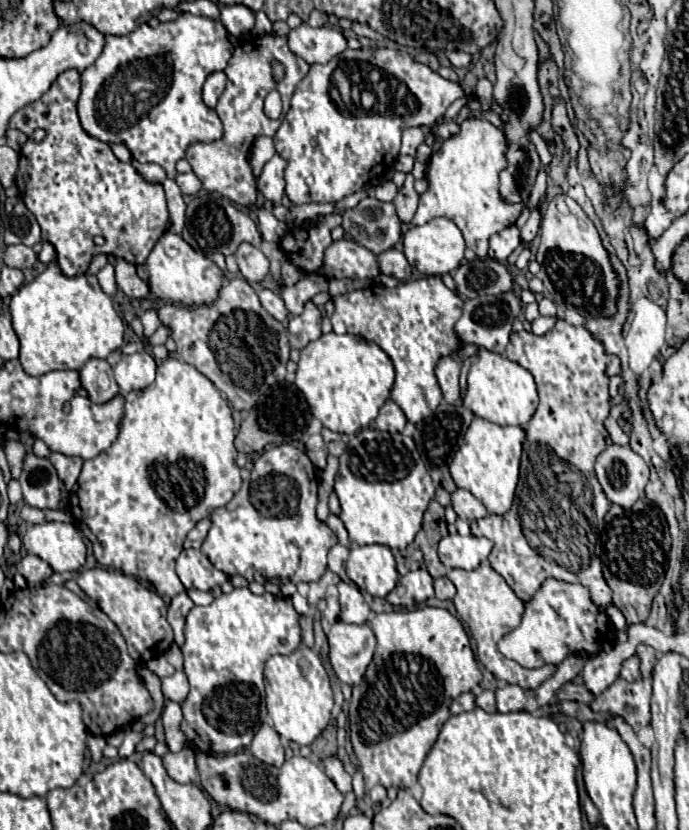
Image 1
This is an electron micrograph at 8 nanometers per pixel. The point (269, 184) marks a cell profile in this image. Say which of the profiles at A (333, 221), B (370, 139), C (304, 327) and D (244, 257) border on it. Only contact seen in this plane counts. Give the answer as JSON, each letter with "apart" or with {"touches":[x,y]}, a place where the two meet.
{"A":"apart","B":{"touches":[283,171]},"C":"apart","D":"apart"}

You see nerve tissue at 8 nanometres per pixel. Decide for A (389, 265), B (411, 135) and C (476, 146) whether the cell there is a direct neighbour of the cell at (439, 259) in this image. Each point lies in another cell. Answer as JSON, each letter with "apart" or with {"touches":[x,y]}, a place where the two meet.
{"A":{"touches":[407,261]},"B":"apart","C":{"touches":[449,220]}}

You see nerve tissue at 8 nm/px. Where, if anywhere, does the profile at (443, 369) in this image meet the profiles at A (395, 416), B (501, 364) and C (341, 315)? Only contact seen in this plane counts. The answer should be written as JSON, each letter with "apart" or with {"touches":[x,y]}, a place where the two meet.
{"A":"apart","B":{"touches":[458,378]},"C":{"touches":[435,375]}}

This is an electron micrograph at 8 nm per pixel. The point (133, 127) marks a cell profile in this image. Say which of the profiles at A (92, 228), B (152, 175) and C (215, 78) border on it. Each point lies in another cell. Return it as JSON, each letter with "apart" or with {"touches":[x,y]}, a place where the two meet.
{"A":{"touches":[80,120]},"B":{"touches":[156,163]},"C":{"touches":[203,85]}}

